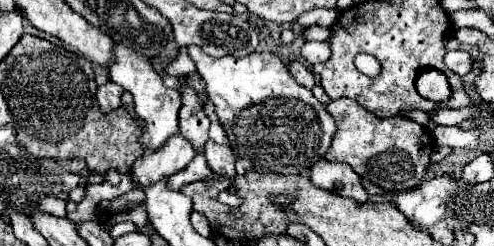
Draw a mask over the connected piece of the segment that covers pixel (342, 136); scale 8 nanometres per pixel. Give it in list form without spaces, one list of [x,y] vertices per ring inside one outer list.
[[[337,99],[337,101],[331,101],[329,105],[325,105],[327,113],[335,119],[335,139],[331,141],[331,147],[325,155],[327,161],[343,161],[347,165],[351,165],[351,169],[355,173],[359,173],[365,181],[371,181],[387,191],[409,191],[413,187],[417,187],[423,179],[425,179],[425,173],[427,173],[427,167],[429,167],[429,155],[433,151],[433,137],[431,133],[411,121],[411,119],[403,119],[403,117],[377,117],[377,115],[371,115],[367,111],[363,111],[363,107],[359,107],[359,103],[355,103],[353,99]]]

